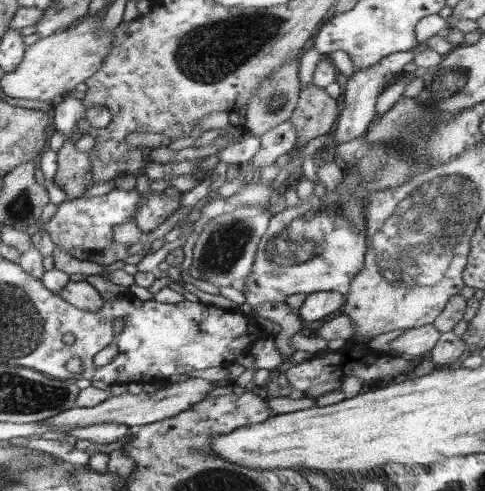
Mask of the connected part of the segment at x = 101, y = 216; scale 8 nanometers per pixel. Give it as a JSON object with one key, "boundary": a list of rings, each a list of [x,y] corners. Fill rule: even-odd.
{"boundary":[[[133,187],[126,191],[112,189],[109,193],[96,197],[62,200],[57,203],[57,212],[50,221],[39,223],[38,226],[48,233],[54,245],[58,244],[67,253],[70,253],[73,247],[81,247],[91,254],[103,251],[114,241],[114,227],[134,219],[142,195],[138,189]]]}

